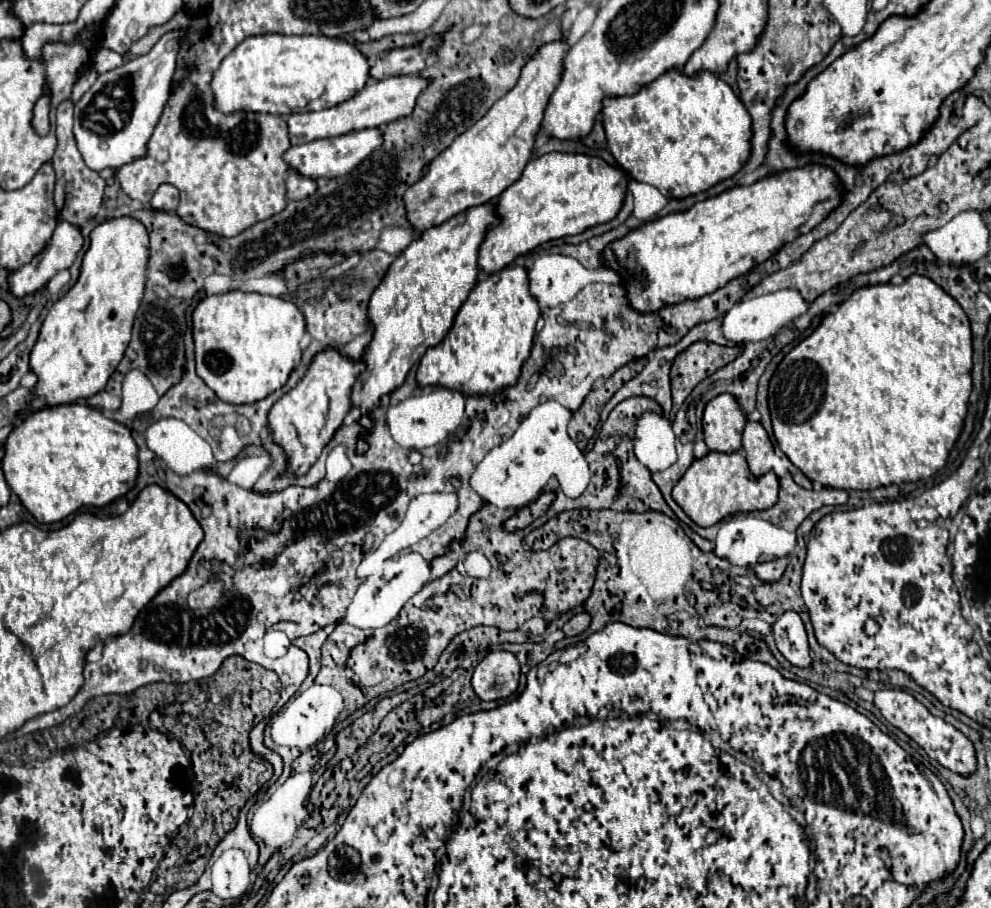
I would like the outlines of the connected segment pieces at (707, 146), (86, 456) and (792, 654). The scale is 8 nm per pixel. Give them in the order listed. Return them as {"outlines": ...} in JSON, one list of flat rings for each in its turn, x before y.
{"outlines":[[[672,69,660,75,656,81,644,85,636,95,604,99,602,123,616,163,632,179,654,185,668,199,684,199,708,191,728,177,734,177,746,165,752,151,750,113,734,95,730,85,710,71,700,71,694,77,686,77]],[[82,403,48,407,24,417,8,435,4,449,4,477,22,505,40,523,62,521,80,507,104,507,118,497,124,497,138,479,138,445,132,439,132,431,126,425,108,419,102,411]],[[786,611,772,627,778,651,796,667,810,667,812,655,808,647,806,627,796,611]]]}

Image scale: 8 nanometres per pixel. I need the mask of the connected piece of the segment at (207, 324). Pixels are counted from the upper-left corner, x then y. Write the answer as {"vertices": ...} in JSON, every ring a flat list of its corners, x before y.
{"vertices":[[228,291,202,299,194,309,196,371,226,403,256,403,284,387,302,359,300,341,306,335,302,311,280,297]]}

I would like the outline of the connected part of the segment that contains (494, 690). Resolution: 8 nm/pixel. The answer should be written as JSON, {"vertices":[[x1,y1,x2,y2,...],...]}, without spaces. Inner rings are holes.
{"vertices":[[490,651,472,673,472,687,482,701,504,699,518,687,520,663,508,651]]}

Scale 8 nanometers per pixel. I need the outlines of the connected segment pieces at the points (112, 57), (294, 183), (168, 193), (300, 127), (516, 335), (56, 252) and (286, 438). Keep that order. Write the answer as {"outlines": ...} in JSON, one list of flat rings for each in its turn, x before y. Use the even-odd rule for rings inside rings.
{"outlines":[[[100,49,100,51,96,53,96,59,92,61,92,65,94,65,94,69,96,69,98,73,112,71,112,69,120,67,122,63,124,63,124,59,122,59,116,51,108,51,108,49]],[[296,169,288,171,288,175,286,175,286,187,288,187,288,199,292,199,292,201,304,199,304,197,316,193,316,189,318,189,316,179,304,177]],[[160,185,158,191,154,193,150,205,152,205,152,209,156,209,156,211,174,213,174,211,178,209,178,203,180,203,180,199,178,199,176,187,172,187,172,185]],[[392,75,388,79,372,81,356,99,350,99,348,103,342,103,340,107,332,107,328,111,314,111,314,113,296,113,288,117,288,131,292,145,308,143,312,139,326,139,344,135,348,131,360,131,364,127,382,127,396,119,412,115,416,107,416,99,420,93,430,85,430,79,422,75]],[[508,265,488,275,474,285,442,343,430,347,420,359,416,371,418,385,442,385,464,391,464,395,492,395,504,387,512,387,530,355,538,319,540,305,530,295,524,267],[516,347,520,347,520,367]],[[58,221,58,227,44,251,40,251,28,265,10,273,8,281,12,293,16,297,24,297,44,287,58,271,68,269,74,263,82,245,84,237,80,227,68,221]],[[334,349,322,351,312,361,308,373,300,383,282,395,268,411,268,431,276,445,282,447,288,471,296,477,306,475,316,463,326,443,334,437,336,429,350,411,350,393,358,375,364,371,362,361,352,361]]]}

